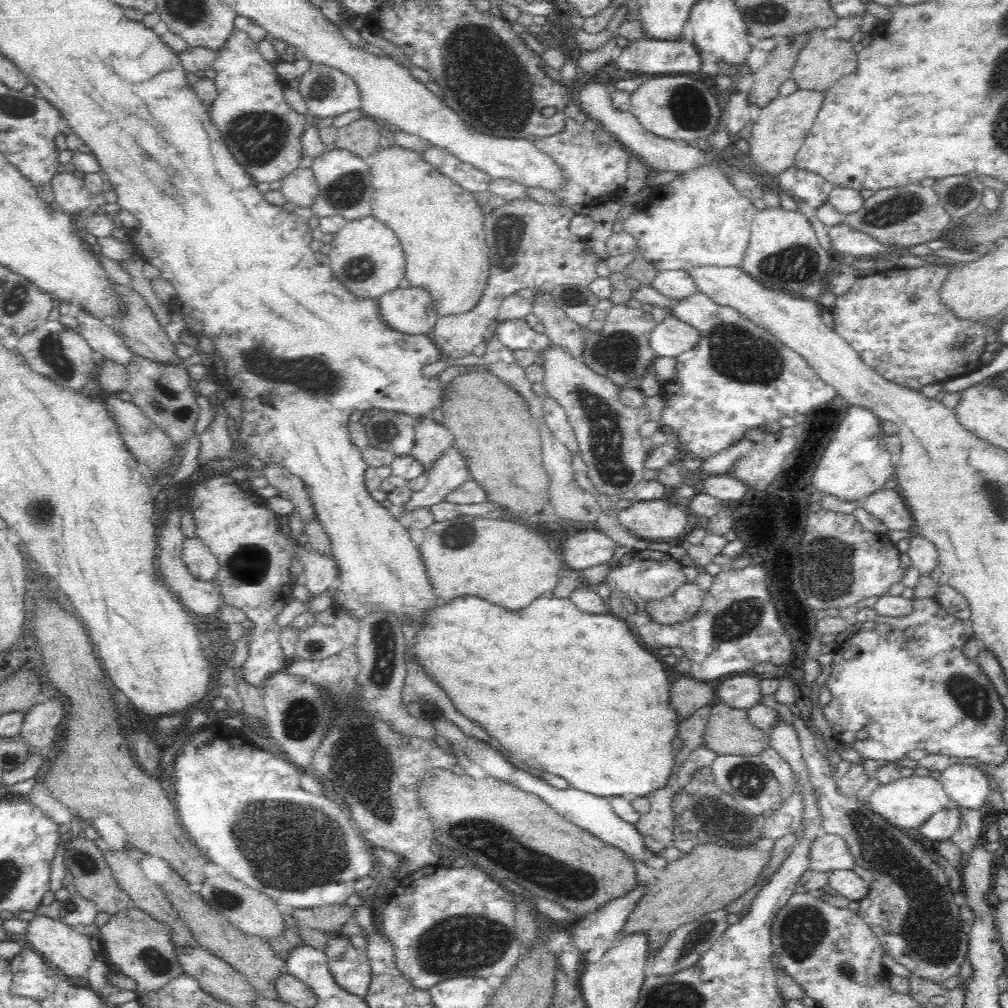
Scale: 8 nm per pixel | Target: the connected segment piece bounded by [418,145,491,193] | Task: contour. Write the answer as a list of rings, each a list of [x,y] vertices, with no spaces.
[[[431,145],[428,150],[418,153],[420,153],[420,157],[426,159],[426,162],[432,164],[444,176],[452,179],[462,188],[473,193],[487,190],[491,181],[488,174],[478,170],[478,168],[471,164],[458,160],[458,158],[452,156],[452,154],[446,152],[443,148]]]

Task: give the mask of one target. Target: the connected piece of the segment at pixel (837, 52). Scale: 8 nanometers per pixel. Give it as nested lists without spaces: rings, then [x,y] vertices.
[[[815,33],[804,45],[791,72],[791,77],[800,90],[825,91],[857,68],[857,53],[854,52],[850,41],[828,39],[822,33]]]

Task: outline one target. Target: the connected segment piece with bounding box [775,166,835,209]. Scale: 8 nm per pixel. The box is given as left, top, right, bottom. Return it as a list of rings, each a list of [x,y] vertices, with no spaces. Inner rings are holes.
[[[792,166],[777,177],[775,187],[818,209],[829,201],[830,193],[835,186],[813,172]]]

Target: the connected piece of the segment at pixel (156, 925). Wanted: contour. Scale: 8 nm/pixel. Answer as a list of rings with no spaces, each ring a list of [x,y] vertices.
[[[132,908],[112,916],[99,928],[101,952],[113,970],[124,973],[136,981],[136,996],[140,998],[149,992],[159,991],[168,982],[185,974],[176,958],[172,937],[166,924],[156,921],[142,910]]]

